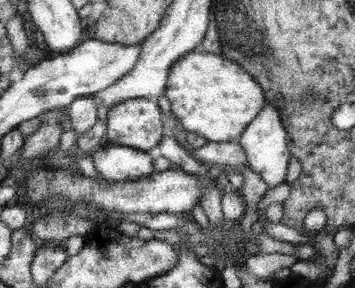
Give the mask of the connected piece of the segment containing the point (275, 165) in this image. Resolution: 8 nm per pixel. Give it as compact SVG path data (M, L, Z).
M267 102L264 110L245 127L243 134L239 135L237 142L241 144L248 157L250 169L258 172L268 184L268 189L286 182L287 162L289 162L289 151L287 150L288 131L282 123L280 110L273 104Z

